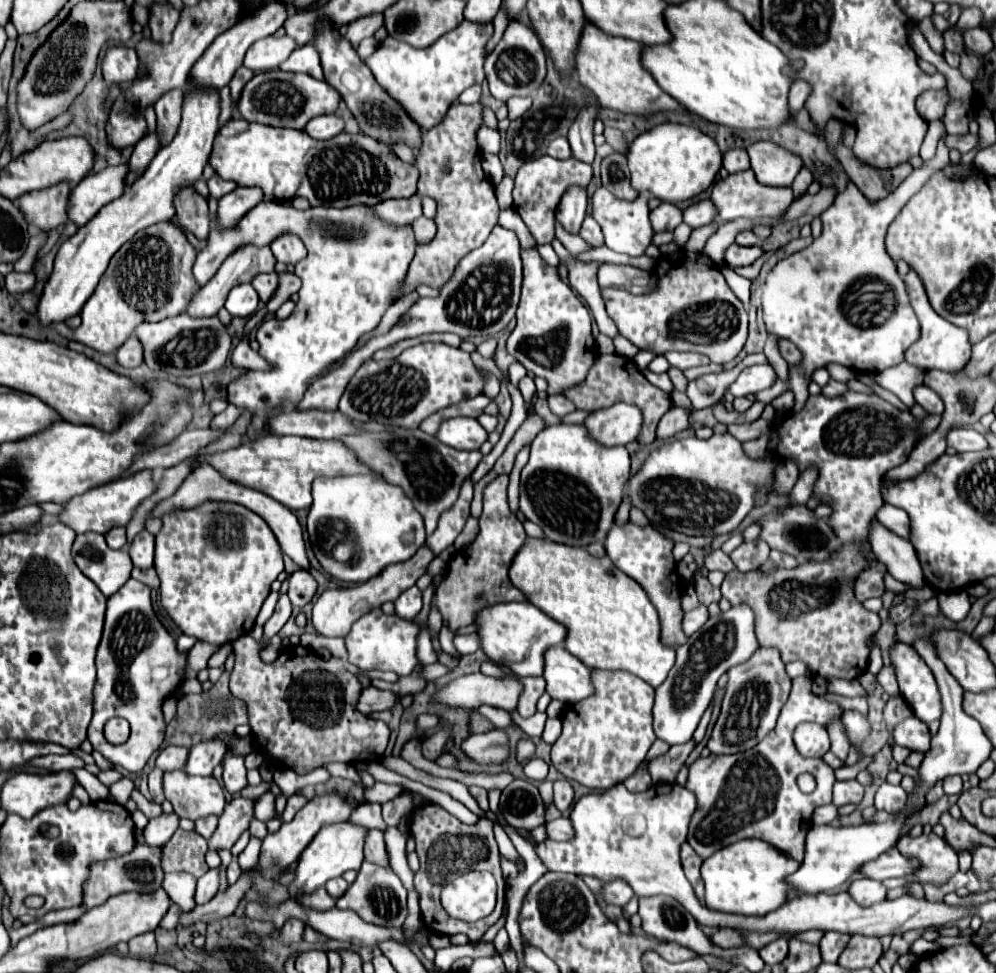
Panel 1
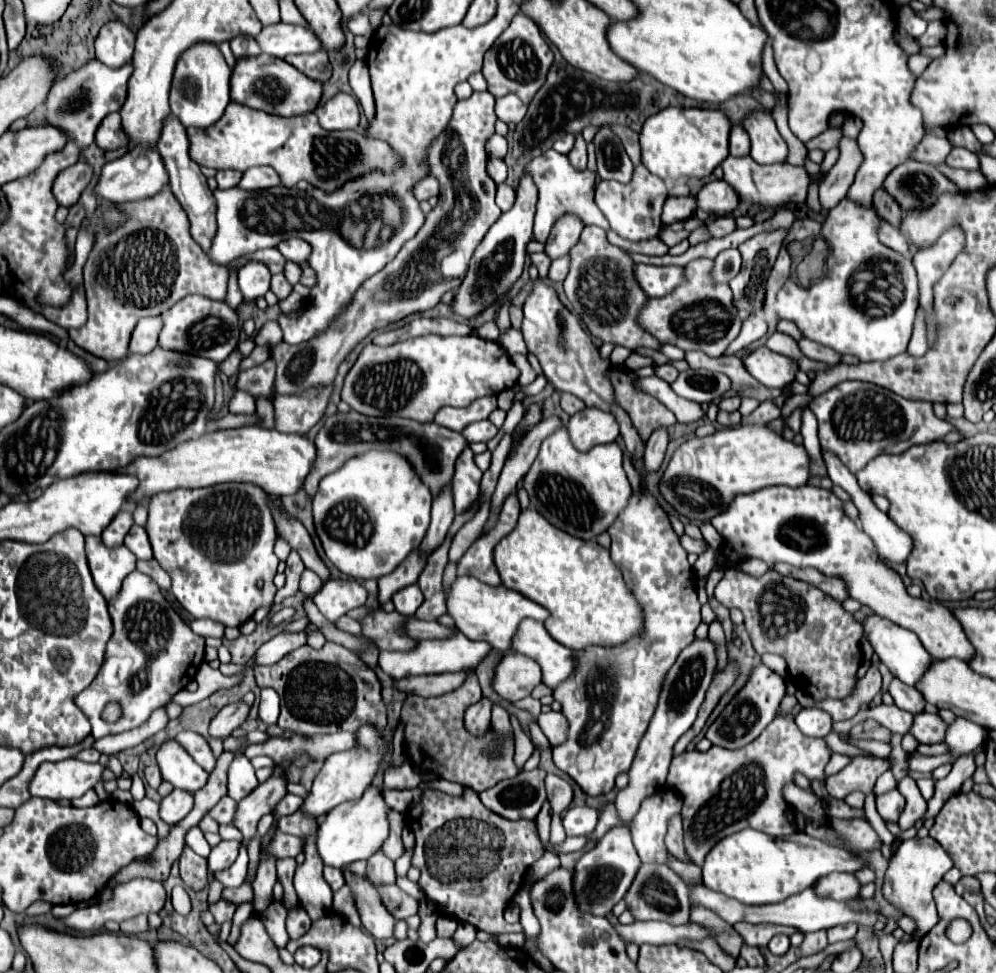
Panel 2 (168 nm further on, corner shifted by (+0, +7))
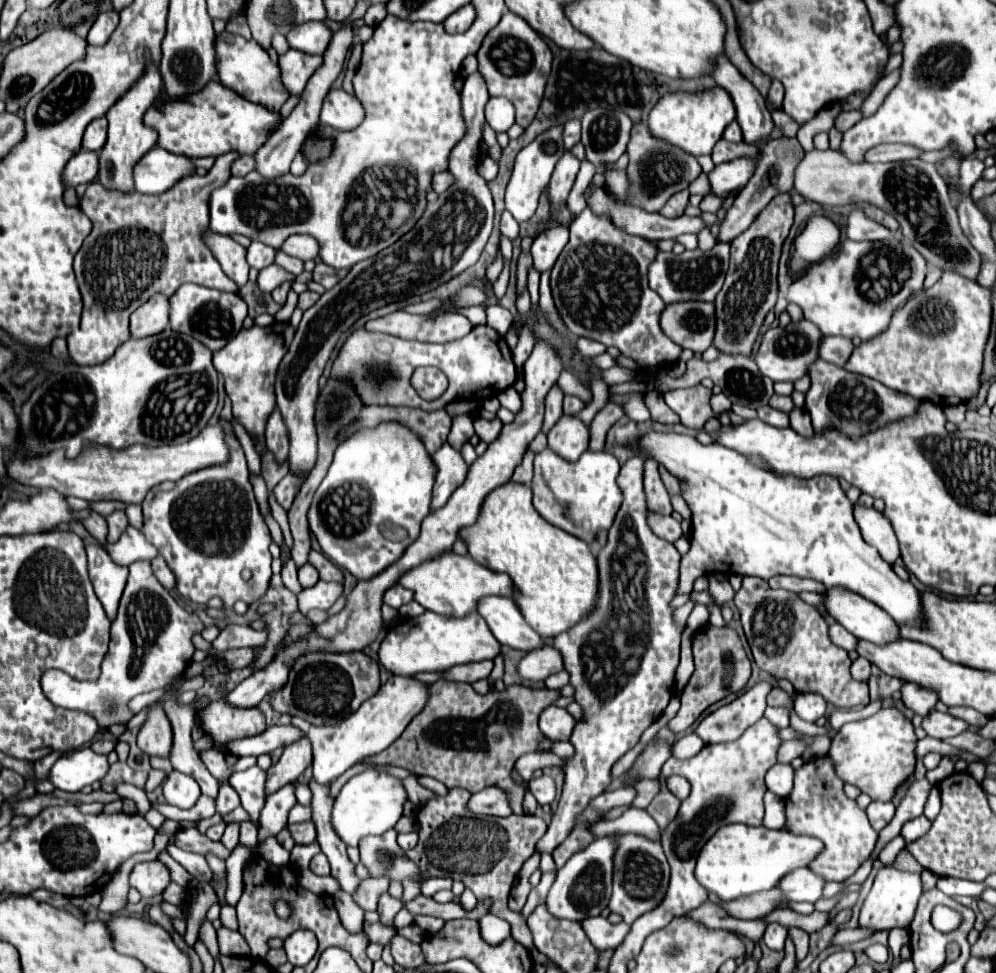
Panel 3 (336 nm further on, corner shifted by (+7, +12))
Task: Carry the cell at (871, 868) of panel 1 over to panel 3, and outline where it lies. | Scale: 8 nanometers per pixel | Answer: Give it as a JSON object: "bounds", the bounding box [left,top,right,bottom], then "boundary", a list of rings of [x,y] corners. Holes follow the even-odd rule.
{"bounds":[696,825,824,901],"boundary":[[[724,825],[702,847],[696,863],[696,879],[704,889],[730,901],[778,887],[782,877],[794,869],[808,867],[820,851],[824,851],[822,841],[808,835],[796,835],[788,829],[772,831],[750,825]]]}

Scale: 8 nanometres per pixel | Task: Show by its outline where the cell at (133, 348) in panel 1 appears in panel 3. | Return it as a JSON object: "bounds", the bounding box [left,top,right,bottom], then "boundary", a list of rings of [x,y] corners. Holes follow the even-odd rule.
{"bounds":[130,295,168,337],"boundary":[[[154,295],[150,301],[140,305],[130,317],[130,337],[150,337],[160,333],[168,325],[168,297]]]}

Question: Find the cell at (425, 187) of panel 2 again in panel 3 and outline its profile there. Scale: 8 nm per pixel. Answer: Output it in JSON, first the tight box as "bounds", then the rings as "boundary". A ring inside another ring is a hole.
{"bounds":[432,173,452,193],"boundary":[[[436,173],[436,177],[432,177],[432,189],[436,193],[446,191],[446,187],[452,185],[452,175],[450,173]]]}

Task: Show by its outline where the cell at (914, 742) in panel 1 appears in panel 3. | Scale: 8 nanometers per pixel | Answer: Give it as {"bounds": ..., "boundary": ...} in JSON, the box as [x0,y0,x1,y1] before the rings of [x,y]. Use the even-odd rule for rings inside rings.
{"bounds":[922,711,966,739],"boundary":[[[932,711],[924,717],[922,721],[922,729],[926,731],[928,737],[934,737],[934,739],[946,739],[946,737],[954,737],[962,731],[966,731],[966,723],[962,719],[956,719],[948,713],[938,713],[938,711]]]}

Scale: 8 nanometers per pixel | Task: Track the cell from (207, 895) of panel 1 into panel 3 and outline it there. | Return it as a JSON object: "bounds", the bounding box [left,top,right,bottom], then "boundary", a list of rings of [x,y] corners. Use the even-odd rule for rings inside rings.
{"bounds":[220,823,238,851],"boundary":[[[228,823],[228,825],[226,825],[226,831],[224,831],[220,843],[222,843],[228,851],[232,851],[232,849],[238,845],[238,823]]]}

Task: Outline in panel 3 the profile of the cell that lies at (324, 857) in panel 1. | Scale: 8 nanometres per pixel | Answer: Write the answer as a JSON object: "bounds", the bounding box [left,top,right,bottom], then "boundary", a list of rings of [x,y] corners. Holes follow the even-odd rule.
{"bounds":[332,771,408,847],"boundary":[[[364,771],[356,777],[352,777],[342,789],[340,795],[334,801],[332,807],[332,827],[336,835],[348,845],[348,847],[358,847],[360,839],[368,835],[382,835],[388,829],[396,825],[396,821],[402,817],[402,807],[404,801],[408,799],[400,779],[390,777],[386,773],[378,771]]]}

